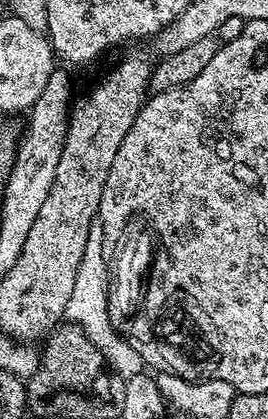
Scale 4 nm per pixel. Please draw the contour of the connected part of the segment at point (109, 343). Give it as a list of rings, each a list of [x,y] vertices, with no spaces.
[[[97,245],[86,247],[84,257],[80,257],[80,269],[76,269],[76,285],[72,285],[72,297],[68,297],[65,318],[79,327],[88,337],[88,341],[92,341],[92,345],[96,345],[96,349],[106,360],[107,366],[112,368],[113,374],[121,375],[126,380],[133,374],[142,373],[144,367],[138,363],[130,363],[133,359],[139,358],[138,351],[132,349],[130,340],[125,334],[119,334],[109,324],[106,310],[111,276],[106,268],[107,252],[101,246],[98,247]]]

